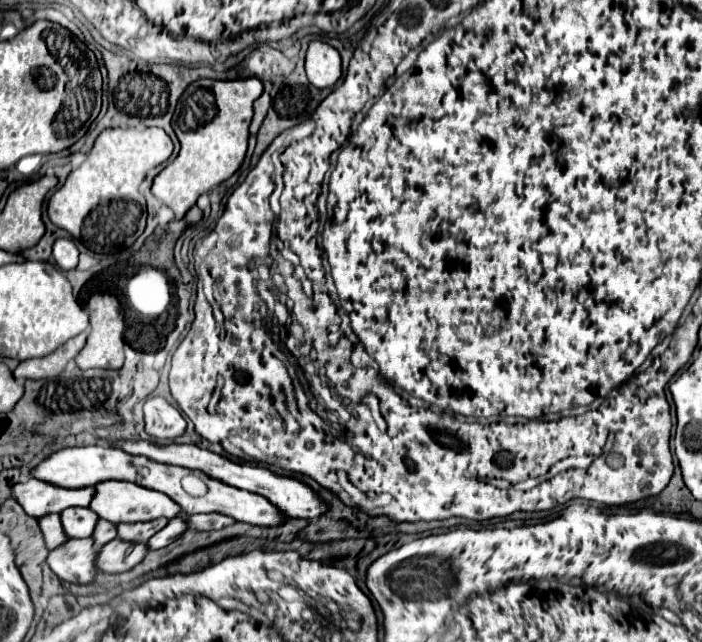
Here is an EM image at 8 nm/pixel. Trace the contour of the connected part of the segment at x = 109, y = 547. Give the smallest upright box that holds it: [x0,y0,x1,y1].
[94,539,146,573]

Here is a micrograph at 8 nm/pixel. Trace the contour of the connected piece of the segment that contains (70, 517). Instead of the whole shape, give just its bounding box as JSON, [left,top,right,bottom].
[60,507,98,537]

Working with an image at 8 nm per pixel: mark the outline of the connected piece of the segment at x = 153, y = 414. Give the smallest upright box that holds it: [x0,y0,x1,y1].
[144,397,186,439]

